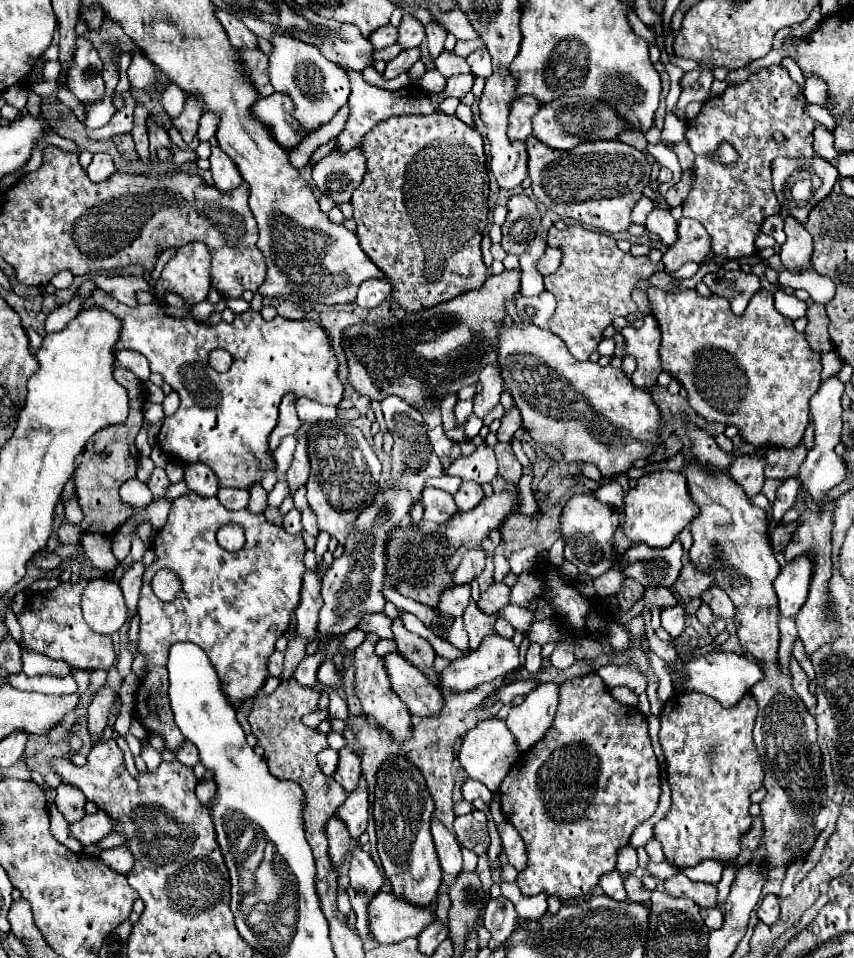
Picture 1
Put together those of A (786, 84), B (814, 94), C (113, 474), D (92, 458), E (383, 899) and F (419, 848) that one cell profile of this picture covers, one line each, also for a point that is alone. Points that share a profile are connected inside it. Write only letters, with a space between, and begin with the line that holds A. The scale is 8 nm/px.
A
B
C D
E
F

